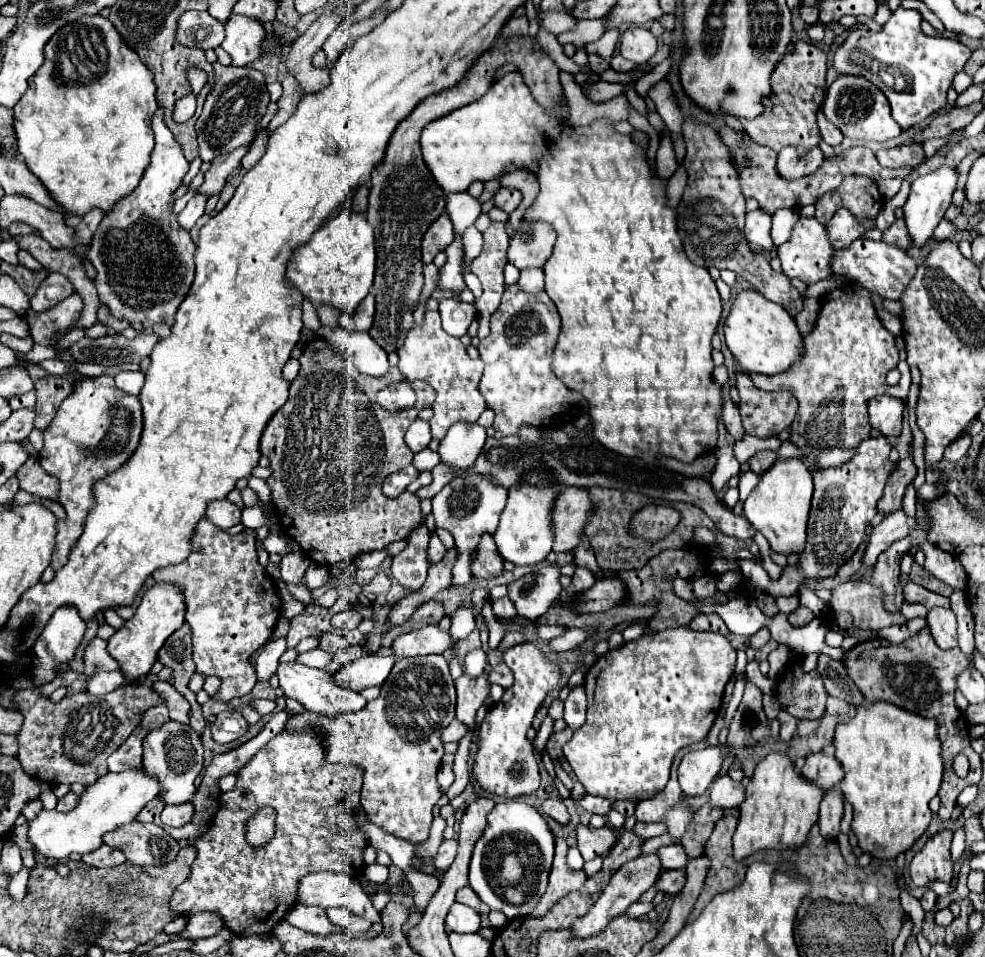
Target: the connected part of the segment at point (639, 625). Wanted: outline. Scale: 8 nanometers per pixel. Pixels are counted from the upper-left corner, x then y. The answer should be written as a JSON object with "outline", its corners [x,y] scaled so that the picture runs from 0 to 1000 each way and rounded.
{"outline":[[[645,650],[639,653],[632,660],[635,670],[640,670],[650,666],[655,660],[656,653],[652,650]]]}

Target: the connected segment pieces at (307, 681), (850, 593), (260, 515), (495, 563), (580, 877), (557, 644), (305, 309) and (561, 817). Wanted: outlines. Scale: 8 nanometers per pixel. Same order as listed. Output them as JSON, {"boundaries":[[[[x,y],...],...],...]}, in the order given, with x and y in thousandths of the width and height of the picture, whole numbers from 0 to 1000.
{"boundaries":[[[[284,692],[280,706],[284,711],[284,719],[288,721],[288,727],[303,731],[313,744],[321,744],[321,746],[331,746],[331,748],[343,748],[343,746],[351,746],[351,744],[361,744],[368,742],[372,738],[372,731],[363,725],[363,723],[355,723],[355,721],[347,721],[345,717],[339,717],[337,704],[323,700],[323,698],[313,698],[305,692]]],[[[881,606],[875,608],[855,608],[847,614],[847,623],[843,627],[845,639],[863,639],[867,644],[867,652],[875,658],[895,658],[908,652],[918,652],[918,644],[899,642],[895,633],[895,619],[887,614]]],[[[258,529],[258,531],[250,531],[246,535],[246,548],[250,552],[256,552],[256,554],[262,554],[264,550],[280,550],[282,548],[282,541],[280,539],[270,539],[270,535],[264,531],[264,529]]],[[[499,560],[489,562],[485,571],[485,583],[479,589],[479,600],[483,604],[502,604],[508,602],[510,596],[512,596],[512,585],[506,579],[502,562]]],[[[564,876],[564,892],[562,892],[560,909],[558,909],[556,930],[548,938],[544,949],[538,953],[540,959],[550,959],[550,955],[554,957],[566,940],[571,940],[573,936],[577,936],[583,930],[589,930],[591,924],[595,922],[595,913],[591,909],[585,911],[585,909],[577,907],[575,890],[577,890],[577,882],[573,880],[573,876]]],[[[579,656],[575,658],[575,662],[571,667],[564,667],[562,671],[558,671],[558,679],[560,681],[577,681],[581,677],[585,677],[587,673],[591,673],[595,667],[595,660],[589,658],[589,656]]],[[[311,312],[307,317],[307,334],[309,341],[317,347],[321,347],[326,342],[320,321]]],[[[554,836],[550,840],[550,848],[556,851],[558,855],[562,855],[564,859],[569,861],[577,861],[579,859],[579,851],[577,851],[577,844],[571,836]]]]}

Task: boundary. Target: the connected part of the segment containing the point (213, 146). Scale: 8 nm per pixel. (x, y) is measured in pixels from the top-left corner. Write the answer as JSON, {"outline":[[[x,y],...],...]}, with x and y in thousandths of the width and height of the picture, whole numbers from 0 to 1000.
{"outline":[[[217,67],[219,86],[215,96],[209,100],[207,115],[199,125],[199,140],[203,153],[203,165],[207,169],[215,169],[221,161],[229,161],[242,153],[250,153],[258,146],[258,132],[268,121],[272,111],[272,96],[268,90],[268,79],[262,73],[225,69]]]}

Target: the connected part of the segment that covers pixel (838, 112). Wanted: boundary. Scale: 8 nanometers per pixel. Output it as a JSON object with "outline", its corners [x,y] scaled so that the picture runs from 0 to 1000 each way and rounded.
{"outline":[[[859,77],[851,79],[839,94],[835,115],[839,125],[845,127],[861,144],[897,148],[897,146],[910,144],[916,138],[916,134],[904,121],[902,102],[875,79],[859,79]]]}

